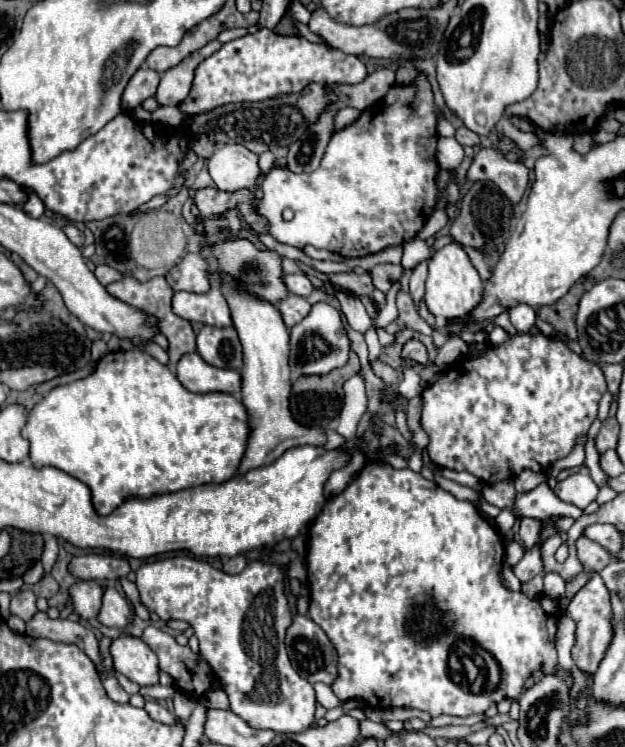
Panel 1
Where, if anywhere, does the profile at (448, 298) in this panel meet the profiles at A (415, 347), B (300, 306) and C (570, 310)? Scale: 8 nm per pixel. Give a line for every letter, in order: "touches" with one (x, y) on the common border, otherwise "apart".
A: apart
B: apart
C: apart

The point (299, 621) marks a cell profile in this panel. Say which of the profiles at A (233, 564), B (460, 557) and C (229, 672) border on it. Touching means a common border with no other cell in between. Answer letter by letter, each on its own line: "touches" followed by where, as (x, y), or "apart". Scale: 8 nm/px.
A: apart
B: touches (331, 642)
C: touches (290, 658)

